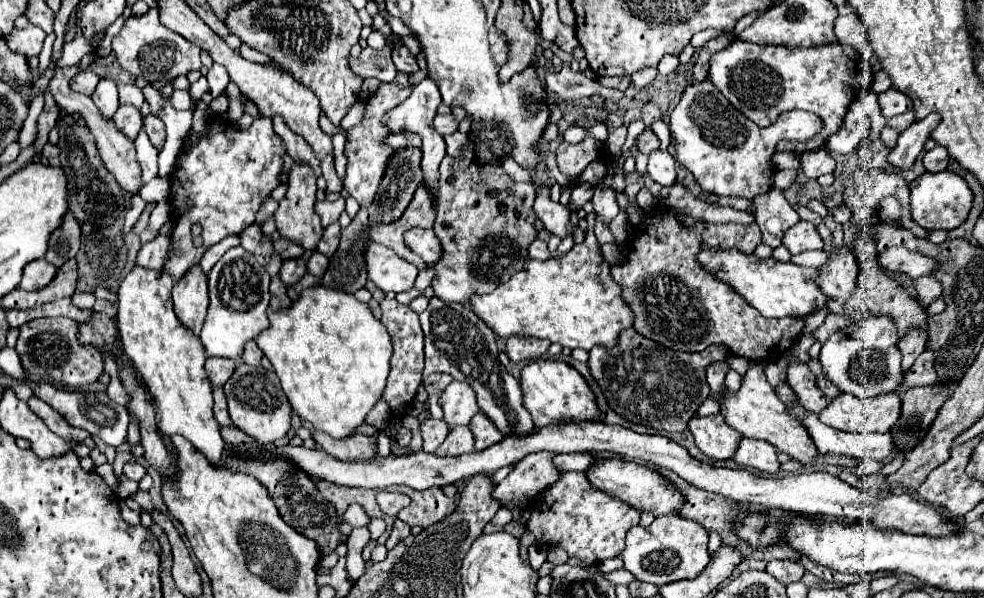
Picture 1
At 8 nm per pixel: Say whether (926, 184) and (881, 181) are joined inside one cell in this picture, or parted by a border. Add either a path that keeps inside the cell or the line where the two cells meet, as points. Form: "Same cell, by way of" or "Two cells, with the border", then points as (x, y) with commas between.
Two cells, with the border (909, 183), (909, 203), (911, 208), (912, 220), (914, 220), (914, 222), (916, 224), (919, 224), (922, 228), (928, 230), (929, 233)

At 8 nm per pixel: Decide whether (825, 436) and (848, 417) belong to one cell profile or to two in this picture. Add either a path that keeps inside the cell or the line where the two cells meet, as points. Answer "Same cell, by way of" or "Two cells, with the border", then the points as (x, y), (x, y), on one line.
Two cells, with the border (818, 415), (822, 424), (844, 432), (860, 434), (891, 433)

